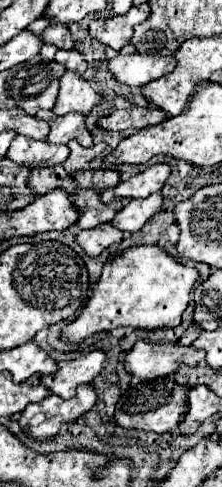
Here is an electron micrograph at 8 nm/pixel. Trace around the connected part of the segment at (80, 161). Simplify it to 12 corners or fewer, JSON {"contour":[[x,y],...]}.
{"contour":[[77,140],[67,144],[69,158],[63,162],[67,174],[87,170],[89,162],[103,154],[107,144],[97,142],[81,148]]}

